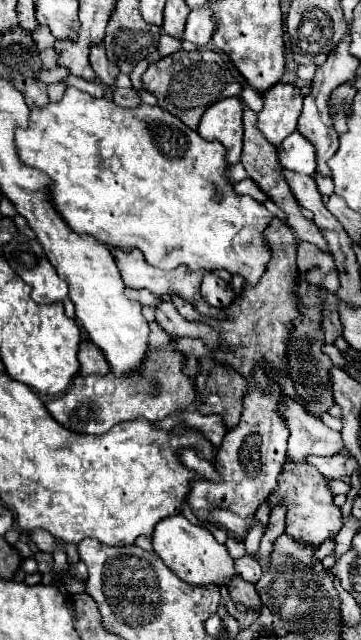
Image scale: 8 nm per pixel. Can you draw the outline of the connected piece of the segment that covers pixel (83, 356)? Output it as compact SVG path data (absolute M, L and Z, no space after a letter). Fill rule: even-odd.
M90 341L80 343L78 361L80 361L80 373L82 375L106 375L110 371L104 355Z

